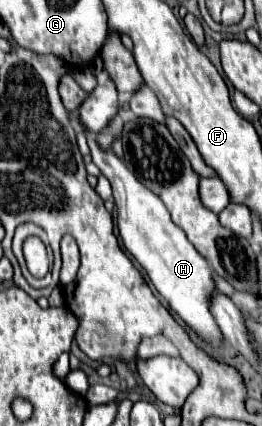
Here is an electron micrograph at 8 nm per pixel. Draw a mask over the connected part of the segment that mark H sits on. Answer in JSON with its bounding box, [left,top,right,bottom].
[89,137,225,347]

